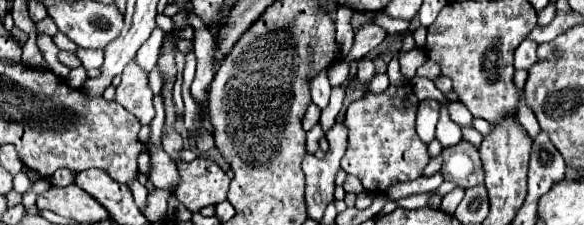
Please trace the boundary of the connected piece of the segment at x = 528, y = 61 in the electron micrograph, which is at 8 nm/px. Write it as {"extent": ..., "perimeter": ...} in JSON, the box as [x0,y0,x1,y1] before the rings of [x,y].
{"extent":[515,39,537,69],"perimeter":[[[525,39],[515,49],[515,69],[531,69],[537,63],[537,43],[531,39]]]}

